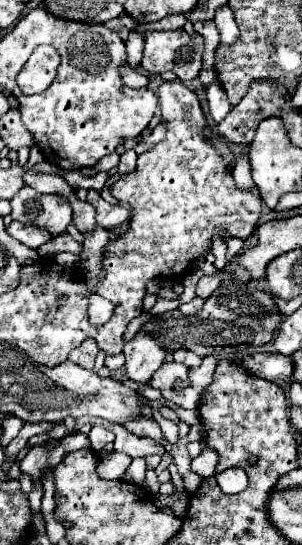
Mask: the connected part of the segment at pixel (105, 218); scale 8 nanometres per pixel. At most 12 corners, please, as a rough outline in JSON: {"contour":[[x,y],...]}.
{"contour":[[91,189],[87,201],[97,209],[97,223],[115,229],[129,221],[129,211],[107,203]]}

